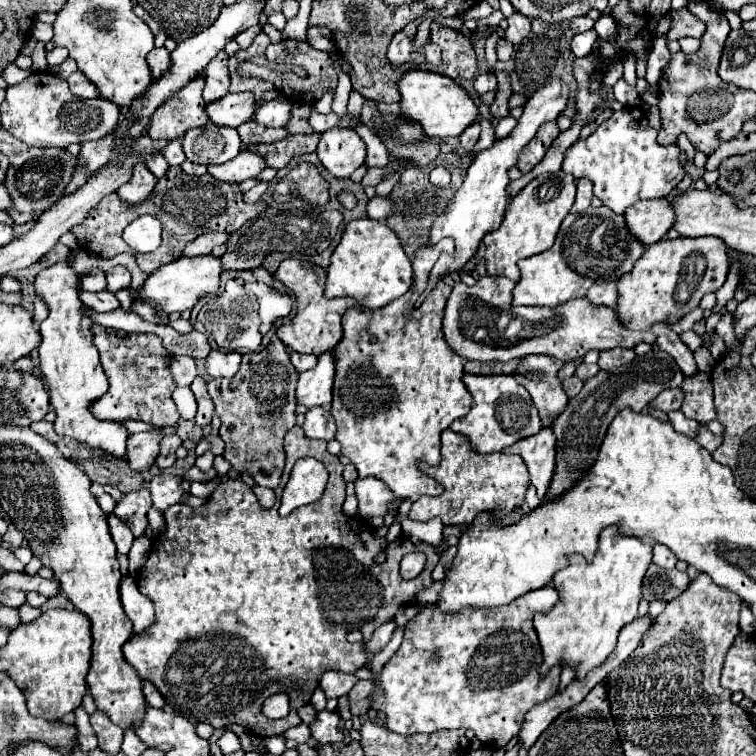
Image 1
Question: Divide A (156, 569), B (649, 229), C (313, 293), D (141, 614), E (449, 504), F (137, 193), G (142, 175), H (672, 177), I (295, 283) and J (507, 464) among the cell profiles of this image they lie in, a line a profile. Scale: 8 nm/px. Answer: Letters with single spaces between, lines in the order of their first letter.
A
B
C I
D
E J
F G
H

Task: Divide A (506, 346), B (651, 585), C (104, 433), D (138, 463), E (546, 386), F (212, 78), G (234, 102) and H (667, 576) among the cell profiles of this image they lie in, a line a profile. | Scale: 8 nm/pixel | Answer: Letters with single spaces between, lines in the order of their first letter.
A
B H
C
D
E
F
G

